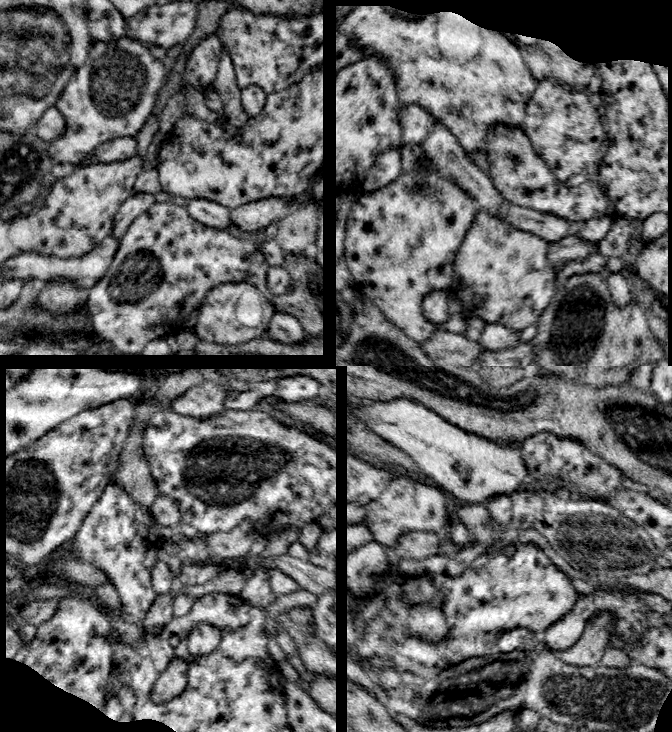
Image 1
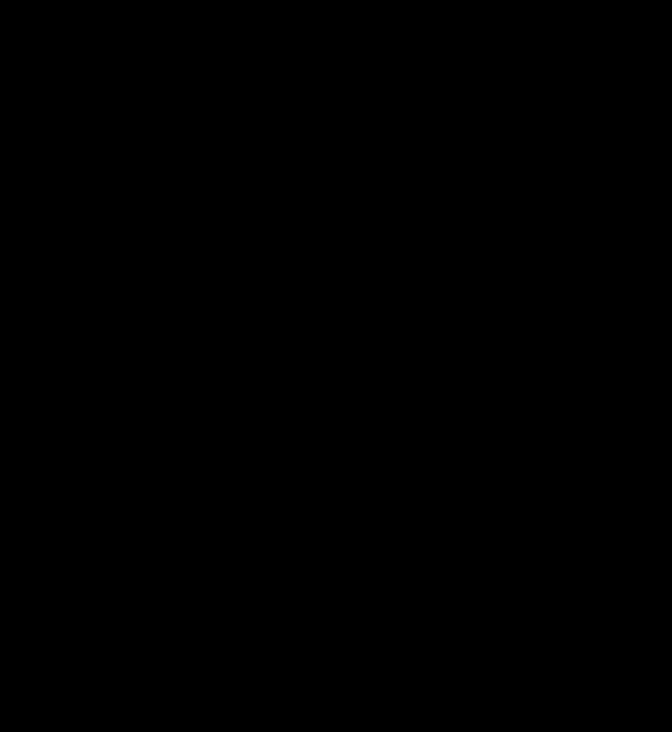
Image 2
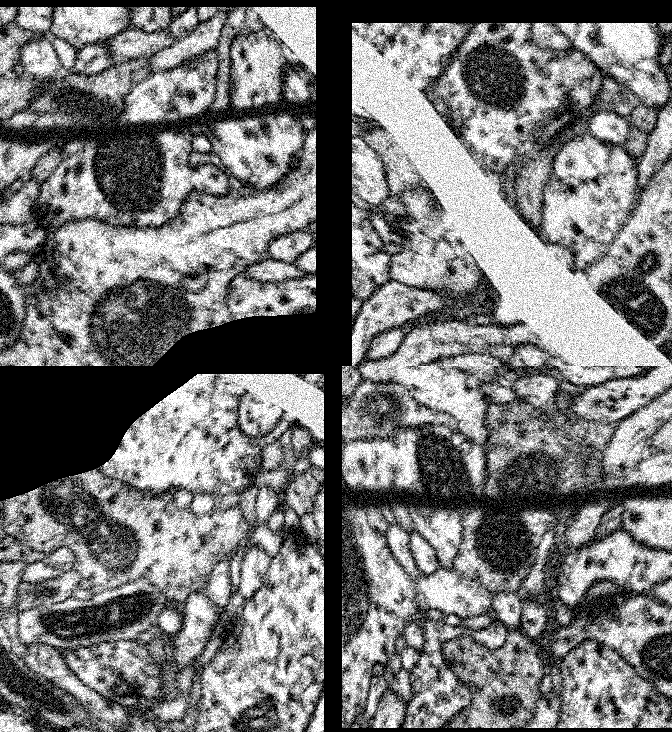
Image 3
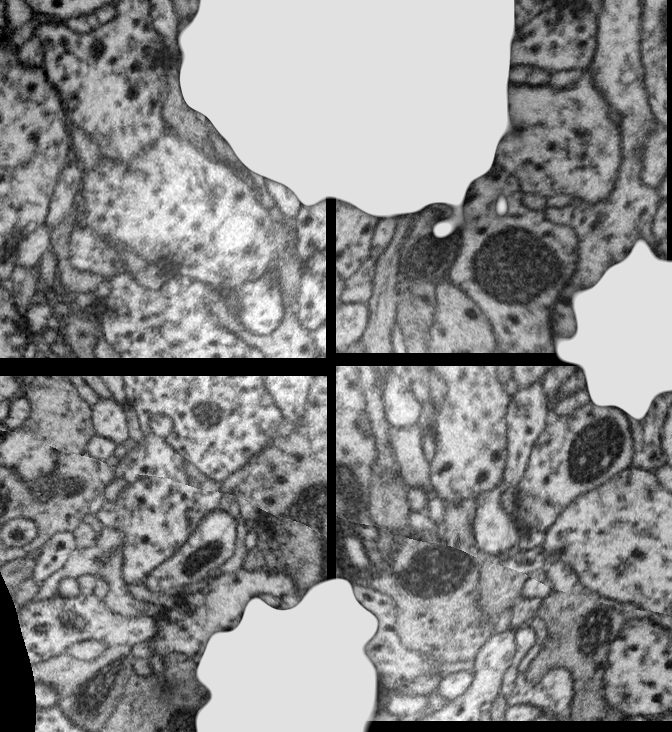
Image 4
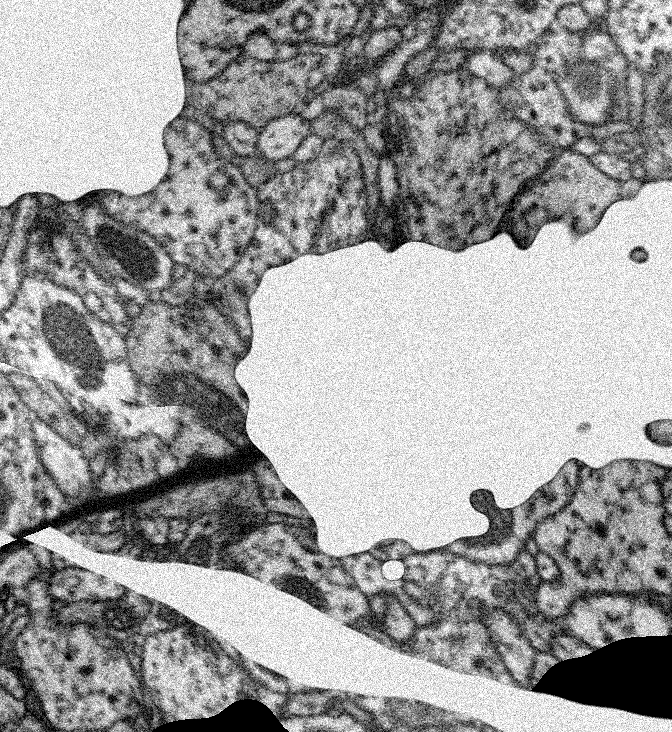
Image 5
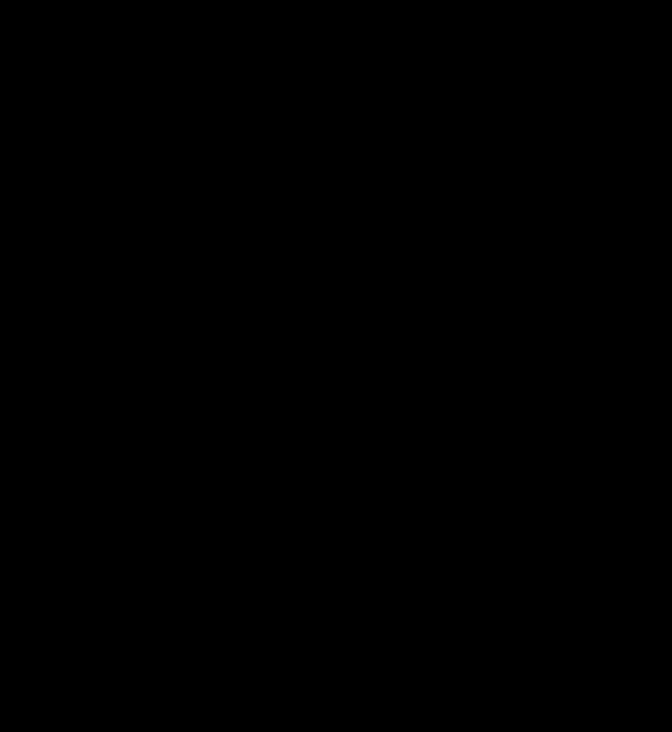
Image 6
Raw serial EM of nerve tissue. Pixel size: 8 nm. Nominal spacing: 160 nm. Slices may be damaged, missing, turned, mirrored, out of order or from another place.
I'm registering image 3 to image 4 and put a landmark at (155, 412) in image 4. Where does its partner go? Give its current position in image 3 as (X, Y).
(233, 664)

